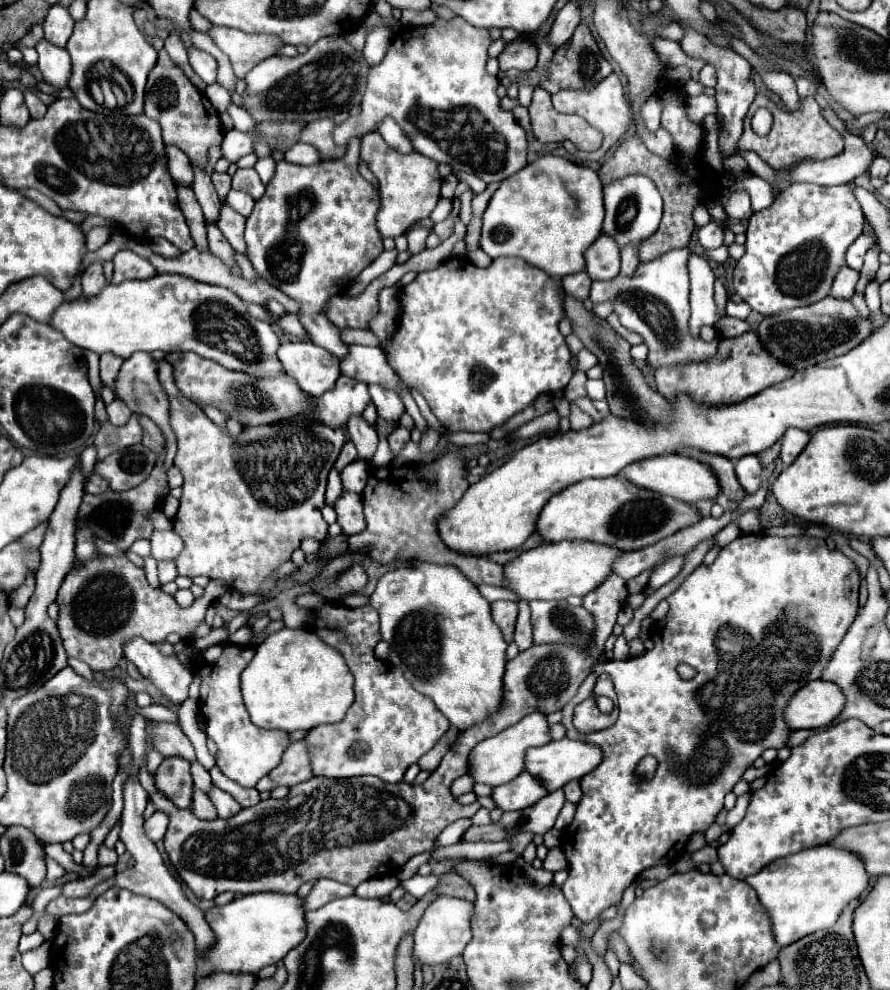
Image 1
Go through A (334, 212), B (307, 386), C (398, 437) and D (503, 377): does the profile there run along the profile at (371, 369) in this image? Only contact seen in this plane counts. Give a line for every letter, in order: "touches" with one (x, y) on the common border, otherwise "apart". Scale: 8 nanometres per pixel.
A: touches (346, 354)
B: touches (339, 365)
C: apart
D: touches (393, 368)

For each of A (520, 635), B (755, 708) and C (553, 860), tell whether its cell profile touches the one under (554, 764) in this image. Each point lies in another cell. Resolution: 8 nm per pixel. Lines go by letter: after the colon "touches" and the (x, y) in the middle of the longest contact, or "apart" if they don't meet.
A: apart
B: touches (593, 744)
C: apart

